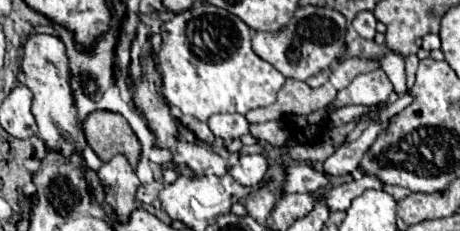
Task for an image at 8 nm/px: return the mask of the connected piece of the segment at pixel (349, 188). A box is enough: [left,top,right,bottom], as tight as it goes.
[324,176,382,210]

